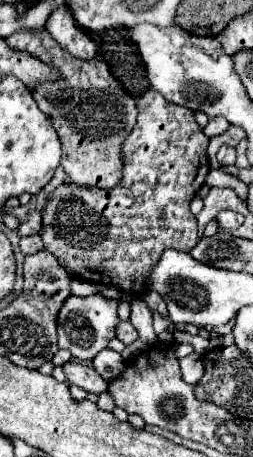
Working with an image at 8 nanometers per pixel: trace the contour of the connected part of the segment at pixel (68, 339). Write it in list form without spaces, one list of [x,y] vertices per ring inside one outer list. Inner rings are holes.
[[[100,293],[90,297],[68,297],[64,307],[58,315],[58,345],[60,349],[68,349],[74,359],[88,361],[94,359],[102,349],[108,347],[110,331],[114,339],[114,327],[120,321],[118,319],[118,301],[108,301]]]

